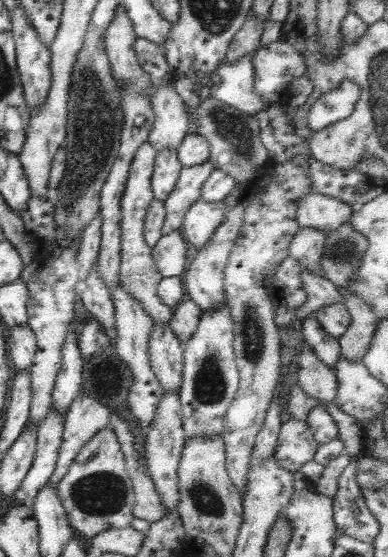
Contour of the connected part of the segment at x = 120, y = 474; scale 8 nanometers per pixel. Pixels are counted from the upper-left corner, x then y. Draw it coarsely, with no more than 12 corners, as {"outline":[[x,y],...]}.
{"outline":[[108,426],[56,486],[85,538],[132,524],[134,490]]}

